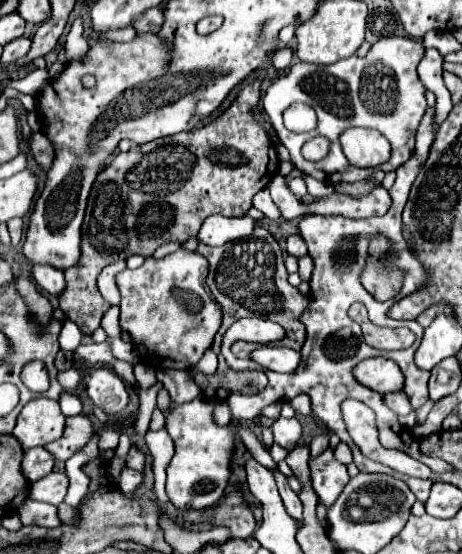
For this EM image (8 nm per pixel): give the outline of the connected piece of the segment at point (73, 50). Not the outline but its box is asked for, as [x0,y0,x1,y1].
[65,16,89,62]

